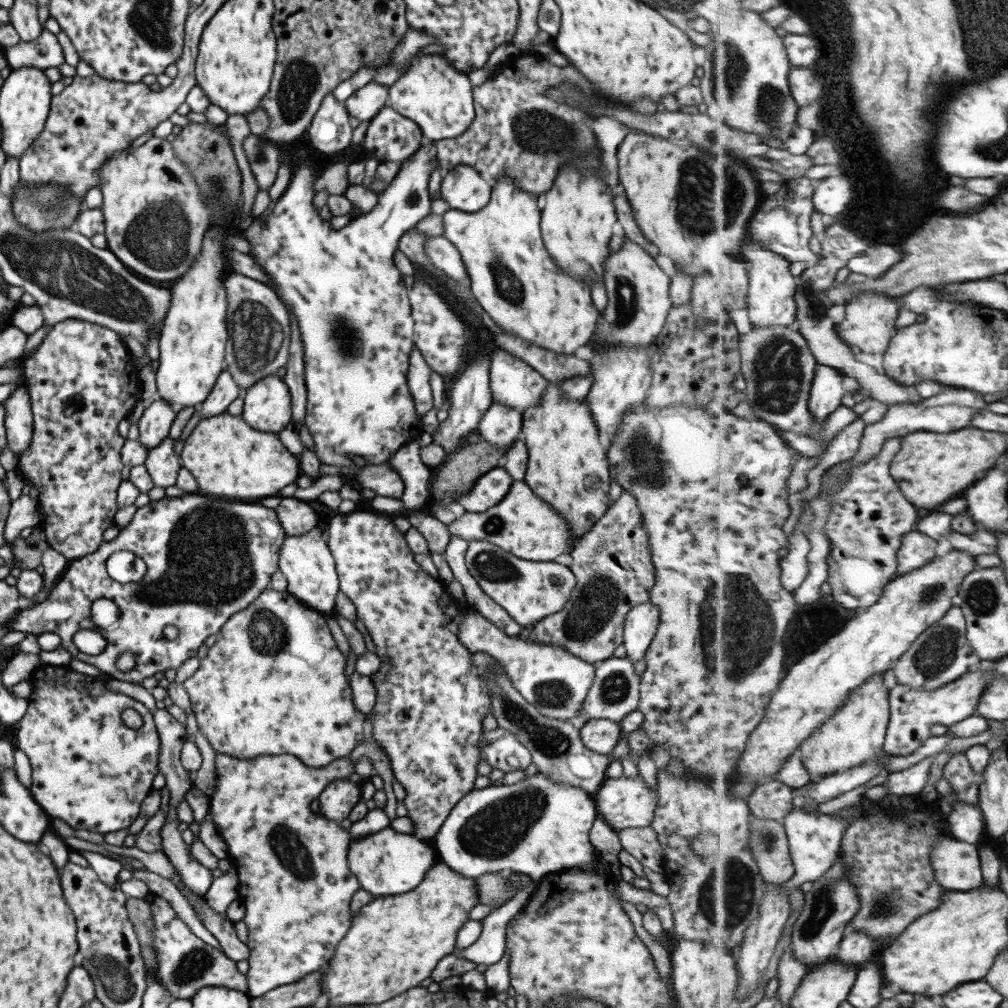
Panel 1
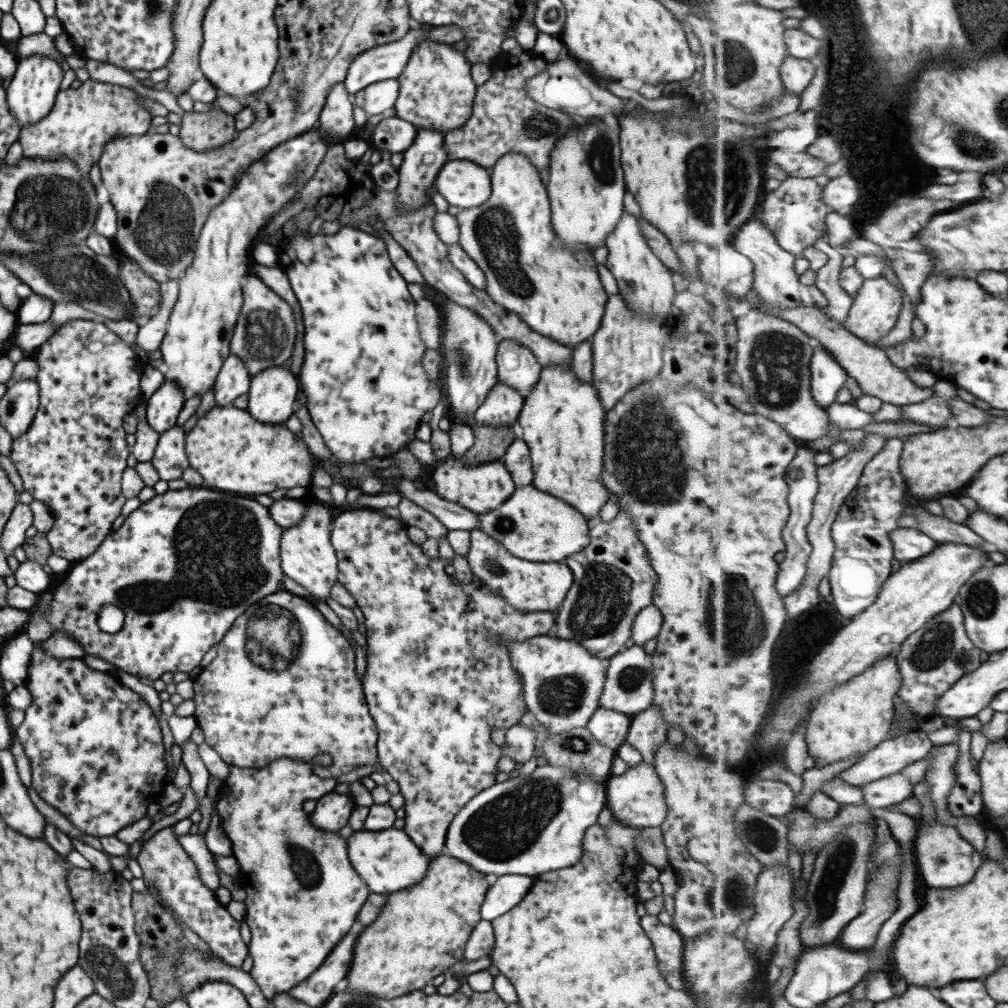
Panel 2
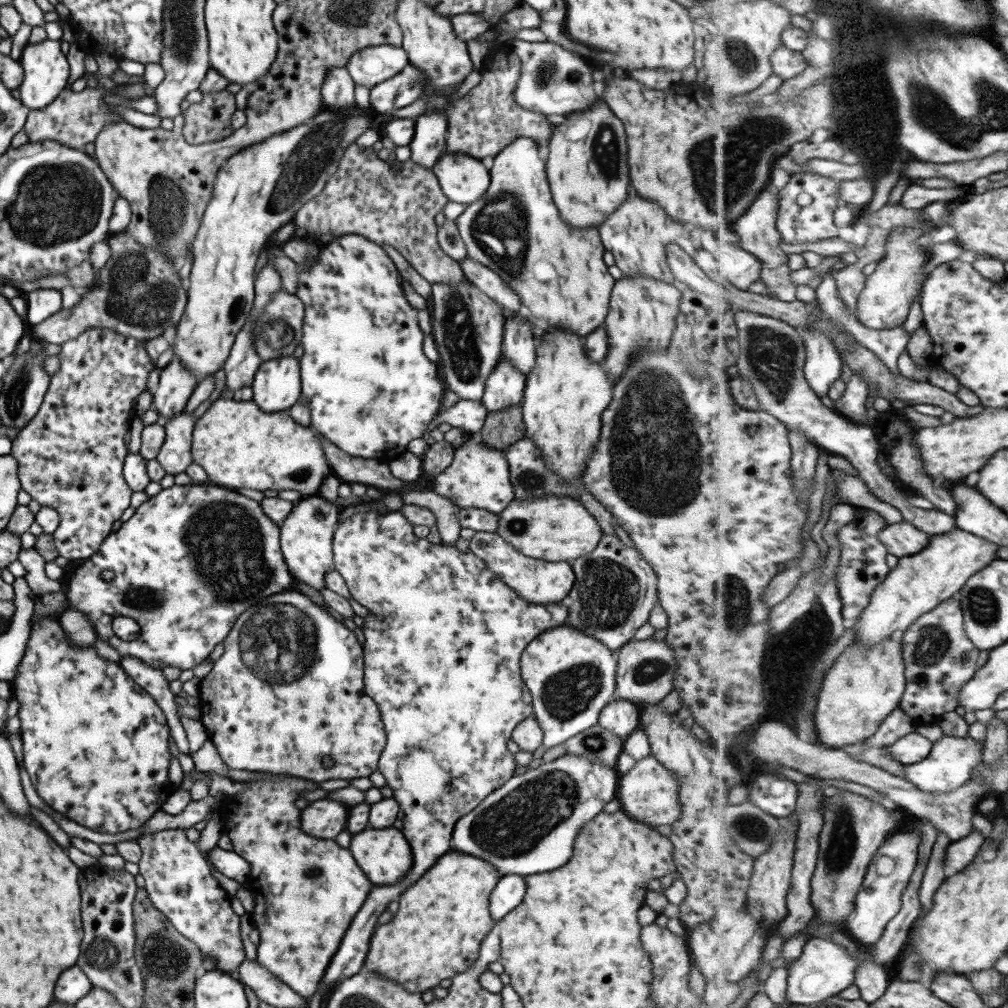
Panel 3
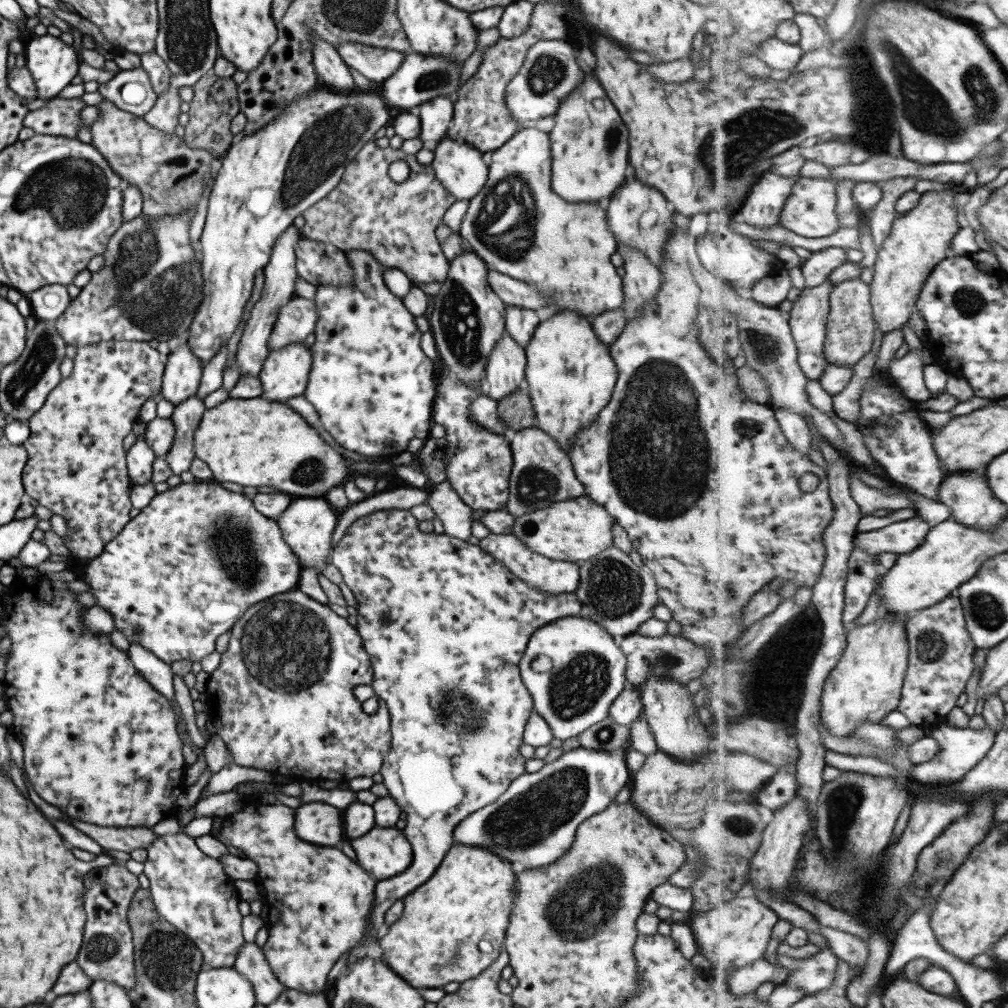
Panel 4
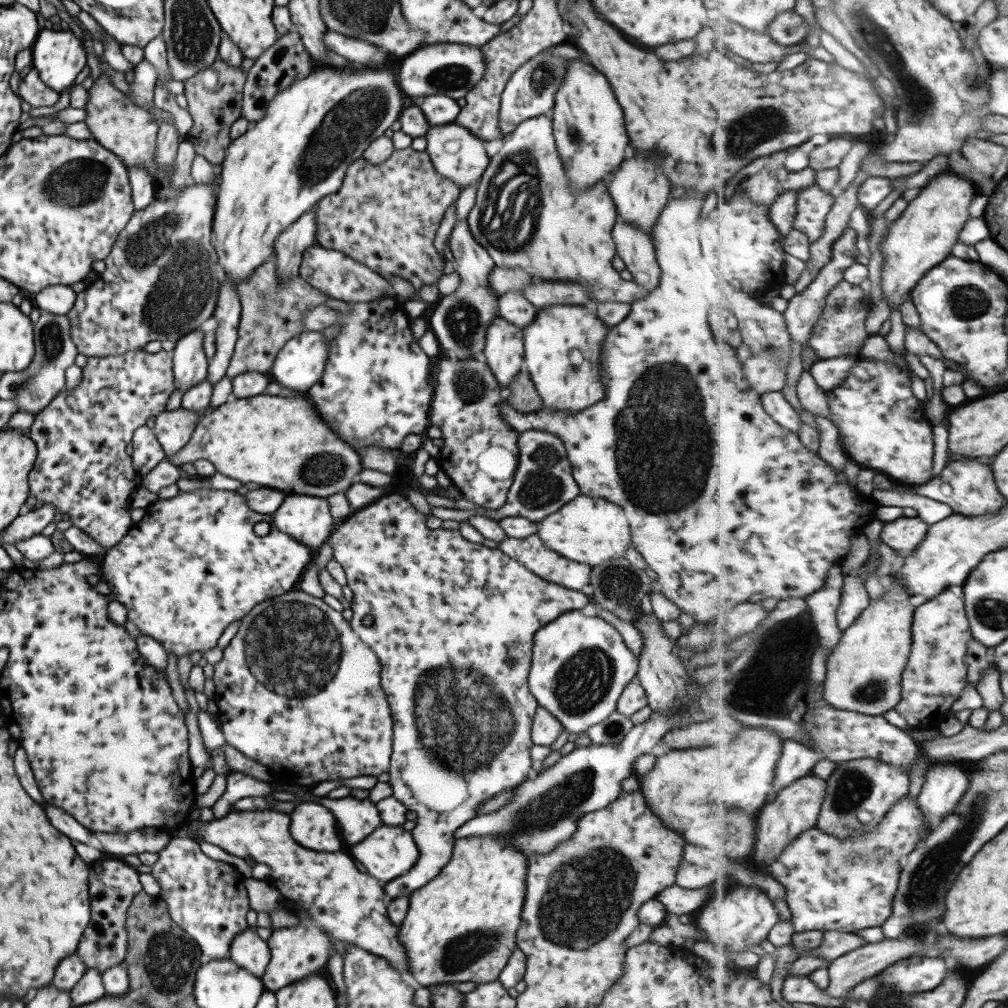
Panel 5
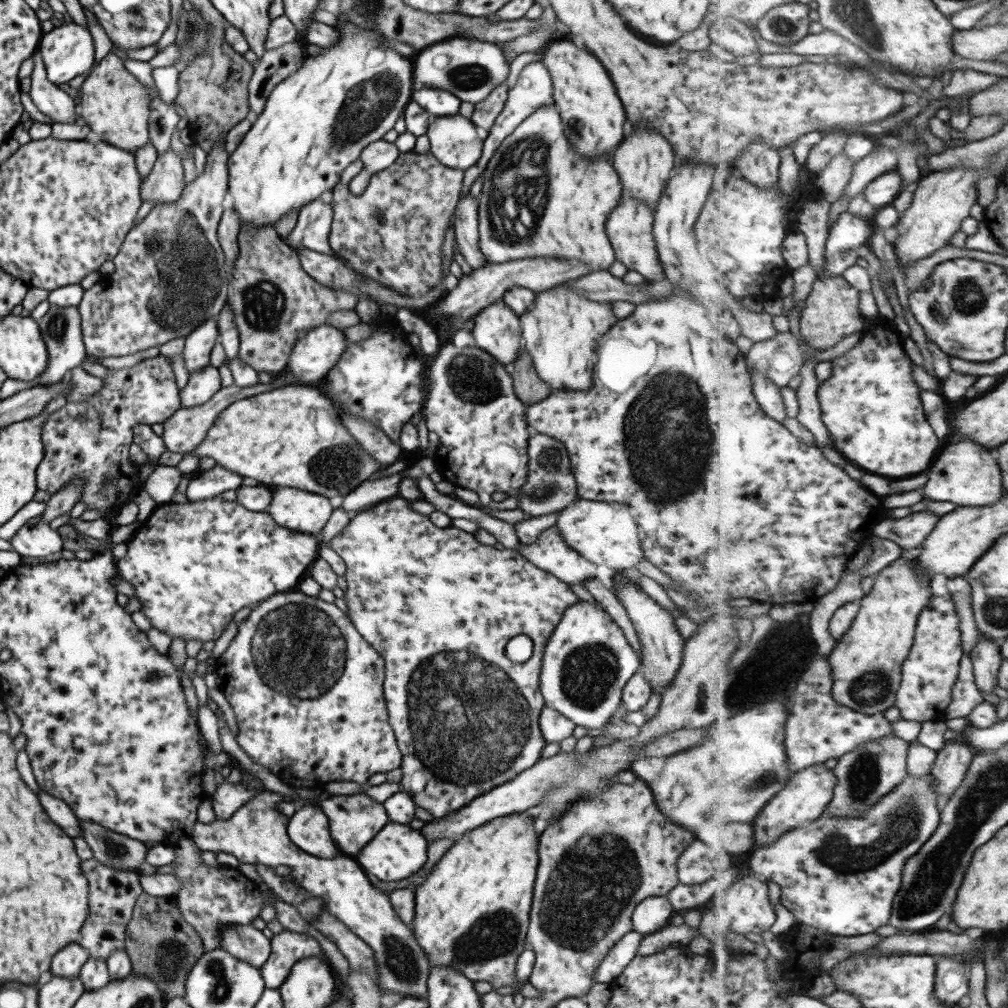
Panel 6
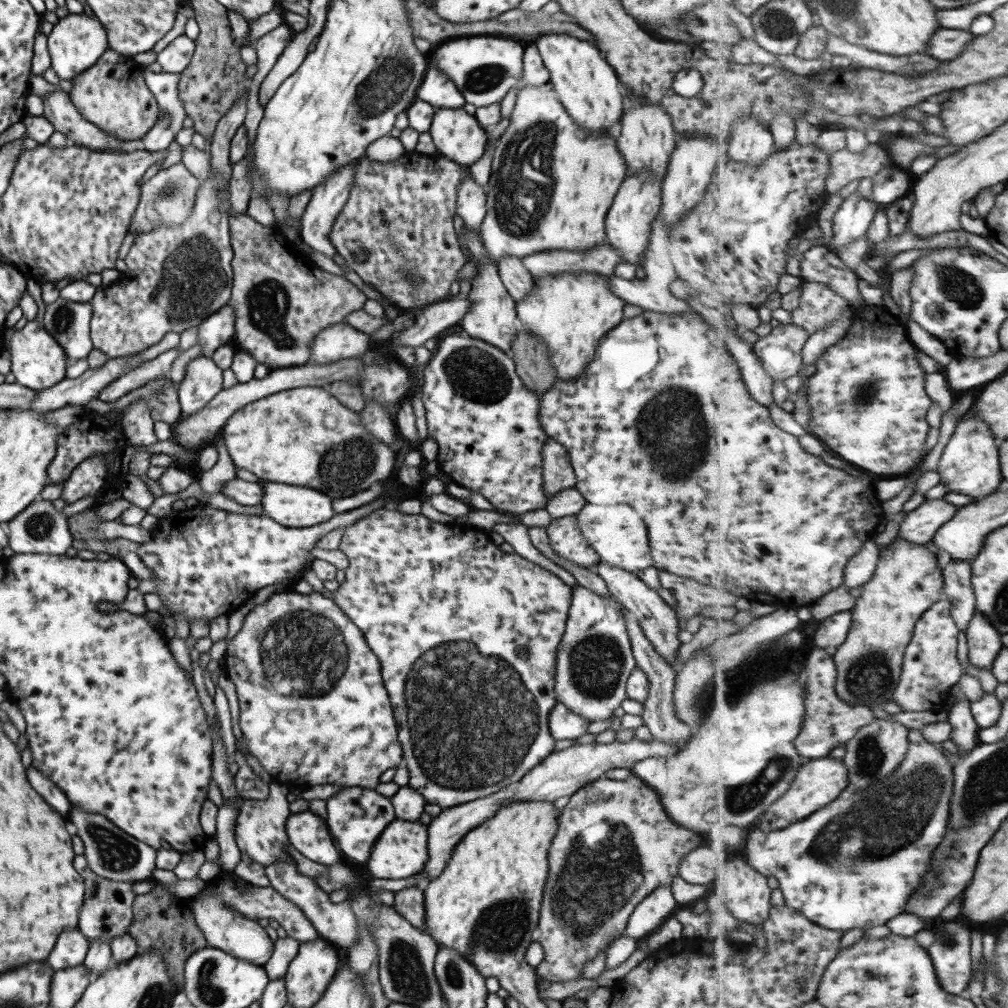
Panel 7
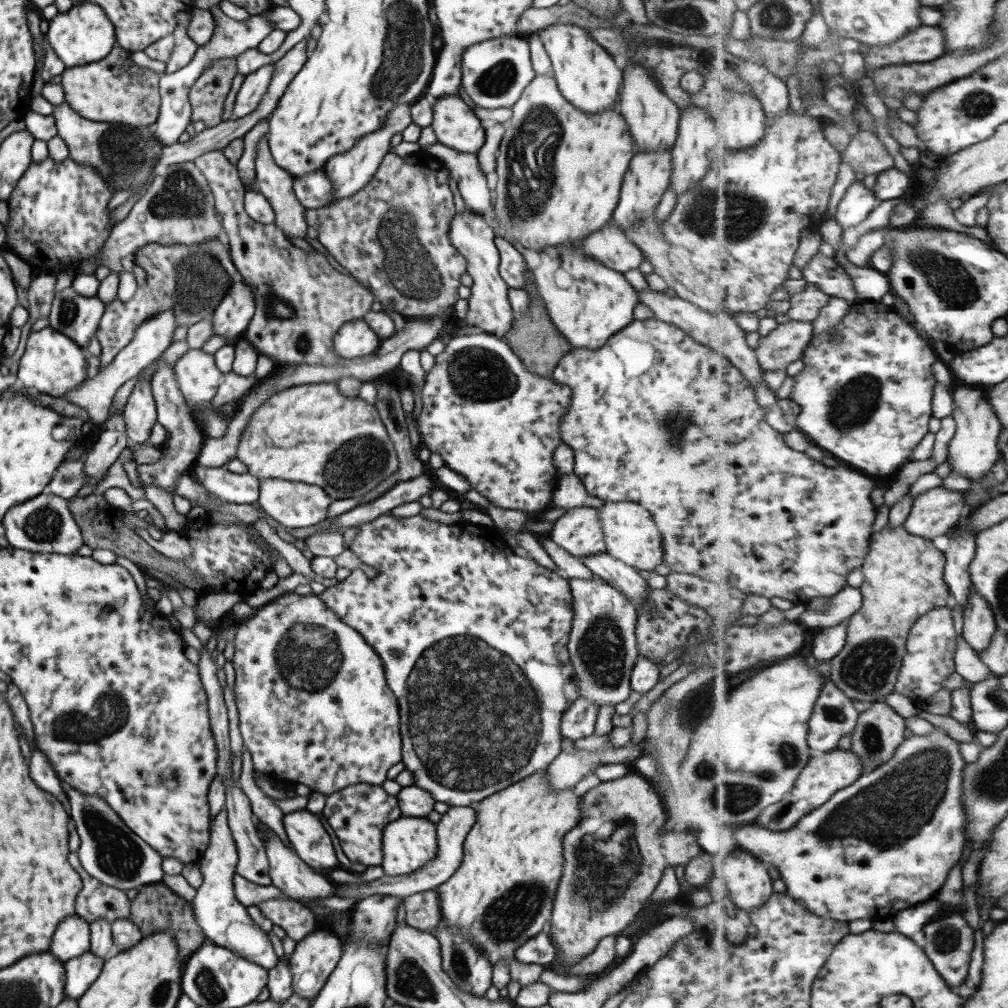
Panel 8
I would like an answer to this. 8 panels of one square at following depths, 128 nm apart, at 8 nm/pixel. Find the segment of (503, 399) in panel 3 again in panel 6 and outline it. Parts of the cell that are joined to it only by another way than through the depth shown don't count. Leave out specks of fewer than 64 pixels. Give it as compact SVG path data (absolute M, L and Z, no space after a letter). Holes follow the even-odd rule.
M497 300L471 317L475 346L509 368L521 352L521 328L518 317Z

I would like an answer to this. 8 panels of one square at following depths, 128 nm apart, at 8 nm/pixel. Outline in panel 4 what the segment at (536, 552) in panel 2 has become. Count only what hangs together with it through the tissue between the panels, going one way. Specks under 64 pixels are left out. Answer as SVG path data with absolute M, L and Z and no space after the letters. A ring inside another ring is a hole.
M587 496L553 502L543 509L537 509L516 516L511 523L511 534L521 540L531 552L537 552L551 560L578 563L593 559L599 551L613 544L611 525L615 518L607 514Z

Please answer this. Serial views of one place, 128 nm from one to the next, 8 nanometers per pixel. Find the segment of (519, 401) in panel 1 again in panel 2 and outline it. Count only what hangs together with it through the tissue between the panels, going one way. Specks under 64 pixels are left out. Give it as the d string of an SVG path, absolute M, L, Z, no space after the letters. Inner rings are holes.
M517 340L498 342L495 351L496 382L501 382L525 397L539 379L541 366L527 347Z

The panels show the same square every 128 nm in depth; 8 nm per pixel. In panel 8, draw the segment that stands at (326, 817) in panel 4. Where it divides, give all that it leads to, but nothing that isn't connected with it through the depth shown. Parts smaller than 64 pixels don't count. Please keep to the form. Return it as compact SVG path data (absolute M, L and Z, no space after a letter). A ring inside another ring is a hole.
M305 808L292 811L283 815L282 825L292 850L308 867L312 869L319 867L326 872L331 870L331 866L336 868L337 859L335 858L335 850L333 849L333 844L331 844L331 838L323 829L317 814L309 812Z

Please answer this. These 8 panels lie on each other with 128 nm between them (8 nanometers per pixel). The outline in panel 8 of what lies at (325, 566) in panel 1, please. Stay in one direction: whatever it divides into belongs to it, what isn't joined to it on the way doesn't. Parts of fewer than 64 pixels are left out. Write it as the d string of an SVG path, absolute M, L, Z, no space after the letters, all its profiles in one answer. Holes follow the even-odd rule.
M259 479L256 503L272 518L274 524L282 524L288 529L307 528L327 517L327 507L332 499L320 486L279 479Z

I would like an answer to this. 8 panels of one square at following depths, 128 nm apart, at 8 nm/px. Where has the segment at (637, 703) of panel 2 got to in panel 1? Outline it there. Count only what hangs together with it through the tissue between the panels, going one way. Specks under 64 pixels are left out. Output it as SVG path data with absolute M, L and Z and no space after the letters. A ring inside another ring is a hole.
M626 656L624 658L610 657L593 664L595 682L589 686L585 699L581 702L577 719L572 721L583 725L591 720L604 719L619 724L625 715L635 711L635 701L639 701L640 678L633 674L632 664Z

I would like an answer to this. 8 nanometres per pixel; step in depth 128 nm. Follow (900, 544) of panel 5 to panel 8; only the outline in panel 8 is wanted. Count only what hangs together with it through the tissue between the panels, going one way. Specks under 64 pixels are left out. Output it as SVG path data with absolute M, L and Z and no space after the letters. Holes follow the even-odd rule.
M934 487L914 498L904 527L915 536L933 540L943 534L947 536L962 520L966 510L964 492Z

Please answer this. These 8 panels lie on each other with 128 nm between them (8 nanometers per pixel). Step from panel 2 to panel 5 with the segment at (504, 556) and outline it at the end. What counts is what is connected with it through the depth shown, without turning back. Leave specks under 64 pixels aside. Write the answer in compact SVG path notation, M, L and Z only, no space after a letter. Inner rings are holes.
M531 534L525 538L511 538L496 542L497 550L509 556L531 574L541 580L550 581L563 588L578 591L589 583L591 567L559 556L551 548L545 548L539 536Z

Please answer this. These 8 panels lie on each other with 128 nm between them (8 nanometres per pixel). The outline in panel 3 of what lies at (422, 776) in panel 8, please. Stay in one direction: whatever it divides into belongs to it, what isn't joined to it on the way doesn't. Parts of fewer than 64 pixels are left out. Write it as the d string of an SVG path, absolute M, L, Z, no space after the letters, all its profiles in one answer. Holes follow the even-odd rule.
M363 511L355 513L345 520L338 521L335 526L332 538L332 557L333 568L343 578L345 586L348 588L350 596L367 609L367 615L363 617L362 633L364 636L362 645L363 671L362 682L364 685L363 693L367 695L376 705L379 712L383 730L385 730L385 746L379 755L377 770L385 778L385 783L388 788L391 788L392 797L397 801L398 807L403 814L403 826L400 830L403 836L407 838L409 846L411 846L411 856L413 864L411 870L407 872L401 879L399 884L389 884L389 886L379 886L379 888L370 888L367 898L363 901L361 908L353 915L351 923L345 931L337 951L333 953L331 962L327 965L327 970L319 983L317 983L317 992L325 994L334 988L334 985L341 979L353 976L363 966L363 959L367 955L369 949L369 939L373 933L375 920L379 916L379 912L385 908L387 902L391 898L395 898L397 894L403 892L403 888L409 886L409 882L419 880L419 877L431 867L433 863L443 853L450 850L450 840L455 821L460 816L467 814L477 806L489 792L500 788L509 778L513 776L513 772L517 765L514 763L514 754L511 754L506 748L506 742L511 738L511 731L520 724L524 719L532 713L532 702L527 688L524 686L520 678L519 658L521 652L527 647L530 640L541 632L563 625L567 616L567 606L563 602L555 602L553 604L529 604L527 600L519 598L501 580L497 580L489 568L485 568L482 560L475 556L472 552L460 552L454 544L438 544L430 543L426 538L417 538L412 532L411 522L407 522L403 514L397 511ZM417 756L431 756L433 764L437 766L433 768L417 768Z

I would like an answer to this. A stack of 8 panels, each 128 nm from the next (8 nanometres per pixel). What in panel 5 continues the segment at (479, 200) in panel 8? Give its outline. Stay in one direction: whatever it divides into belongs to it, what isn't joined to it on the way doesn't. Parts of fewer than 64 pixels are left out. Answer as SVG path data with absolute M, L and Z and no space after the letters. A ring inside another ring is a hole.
M459 220L459 222L455 223L451 234L448 236L448 246L453 256L454 271L459 276L459 285L455 288L455 291L440 296L435 302L435 309L431 312L431 316L429 316L428 328L437 338L442 357L455 360L467 360L469 356L480 358L483 344L485 344L485 330L487 330L489 322L498 316L498 296L497 293L491 291L489 281L487 281L490 272L495 267L494 262L487 254L487 251L480 248L479 244L475 242L473 236L468 232L466 220Z

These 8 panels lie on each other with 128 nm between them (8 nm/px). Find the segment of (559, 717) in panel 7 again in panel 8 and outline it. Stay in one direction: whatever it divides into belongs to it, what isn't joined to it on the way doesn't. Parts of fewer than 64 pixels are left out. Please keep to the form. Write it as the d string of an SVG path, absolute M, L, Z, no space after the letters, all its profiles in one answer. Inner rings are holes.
M575 699L568 710L562 713L559 734L562 738L569 738L571 741L591 735L594 730L598 708L594 704L590 704L589 700Z

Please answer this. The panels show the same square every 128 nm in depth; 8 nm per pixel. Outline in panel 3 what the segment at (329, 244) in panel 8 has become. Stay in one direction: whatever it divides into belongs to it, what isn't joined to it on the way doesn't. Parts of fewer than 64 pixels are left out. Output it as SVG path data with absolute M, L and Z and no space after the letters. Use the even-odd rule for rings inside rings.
M354 142L343 149L343 155L333 168L334 172L324 182L323 189L308 202L305 202L293 215L291 225L302 232L307 231L309 237L317 234L329 234L338 238L343 234L363 236L366 240L395 248L407 261L407 264L432 286L434 284L457 283L464 278L458 261L447 256L436 242L436 228L434 216L442 211L447 198L442 194L436 177L425 168L407 159L401 164L398 172L377 156L377 152L370 147L359 147Z

